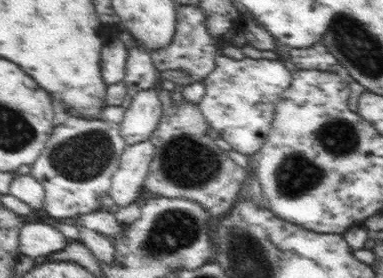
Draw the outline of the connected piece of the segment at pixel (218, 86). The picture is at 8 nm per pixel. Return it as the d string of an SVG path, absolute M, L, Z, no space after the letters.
M223 52L217 55L216 65L211 74L204 78L205 94L198 102L210 128L219 133L220 138L243 154L255 154L269 136L273 116L280 94L289 88L292 72L277 60L235 60Z

